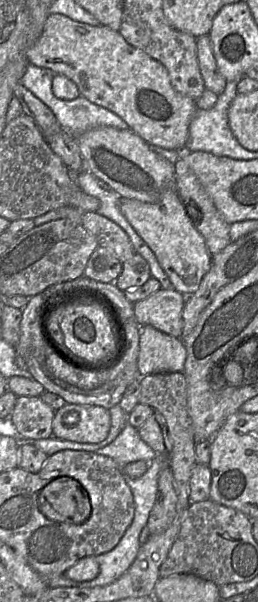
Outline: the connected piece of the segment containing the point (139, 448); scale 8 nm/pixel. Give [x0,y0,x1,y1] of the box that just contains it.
[97,423,157,468]

